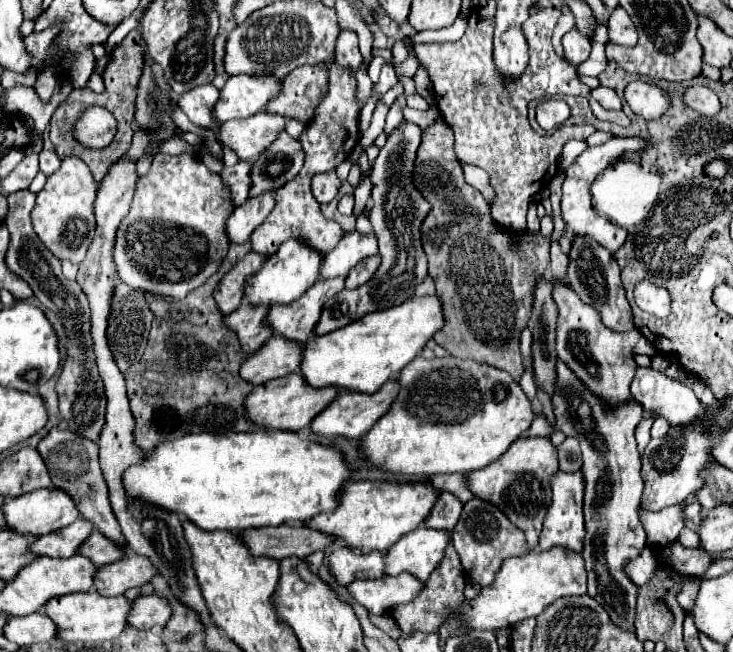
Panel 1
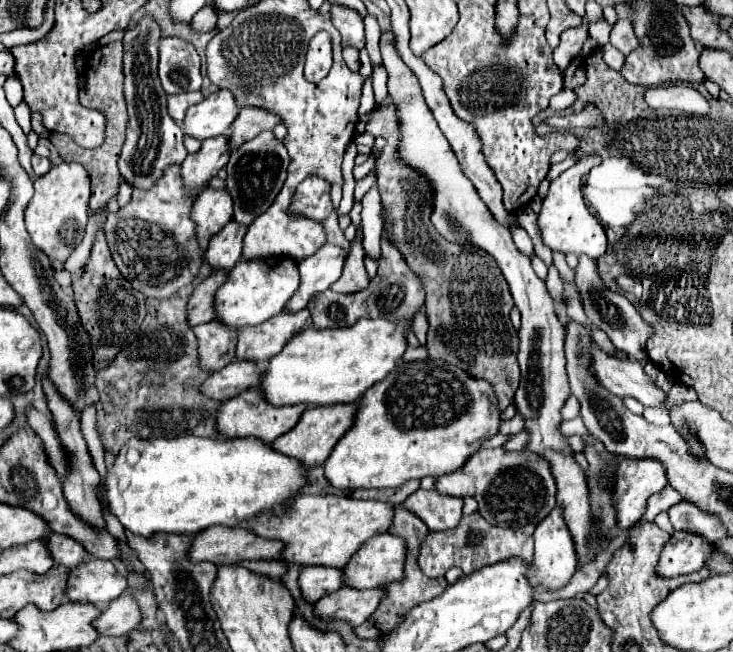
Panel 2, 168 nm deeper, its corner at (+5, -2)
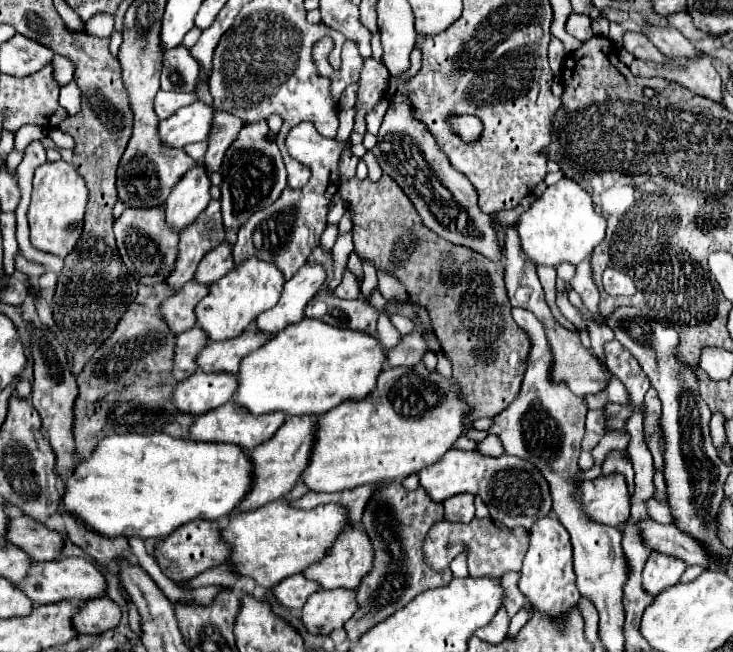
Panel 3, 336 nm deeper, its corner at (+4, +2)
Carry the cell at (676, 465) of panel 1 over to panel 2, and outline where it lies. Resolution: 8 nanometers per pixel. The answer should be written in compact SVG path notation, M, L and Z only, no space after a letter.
M621 457L619 469L617 469L617 483L615 483L615 503L617 503L617 521L619 529L627 529L635 525L643 513L647 511L647 501L655 493L661 493L669 485L665 465L657 459L631 459L631 457Z

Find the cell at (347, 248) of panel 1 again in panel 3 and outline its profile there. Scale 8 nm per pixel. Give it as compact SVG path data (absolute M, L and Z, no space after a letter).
M306 263L306 267L298 271L298 275L284 283L280 301L272 309L262 311L256 317L256 329L268 335L276 335L278 331L282 331L286 323L296 323L298 319L302 319L306 303L318 293L324 279L326 273L320 265Z

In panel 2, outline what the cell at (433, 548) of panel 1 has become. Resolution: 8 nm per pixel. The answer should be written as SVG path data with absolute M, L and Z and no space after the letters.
M377 535L347 563L345 585L357 589L373 589L383 583L405 579L407 543L399 535Z

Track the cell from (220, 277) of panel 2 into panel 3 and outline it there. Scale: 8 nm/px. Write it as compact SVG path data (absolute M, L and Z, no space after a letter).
M190 281L190 283L186 283L186 287L178 289L172 297L168 297L160 305L160 317L170 327L170 331L184 333L196 325L194 307L206 295L206 291L208 291L208 287L202 287L200 283Z

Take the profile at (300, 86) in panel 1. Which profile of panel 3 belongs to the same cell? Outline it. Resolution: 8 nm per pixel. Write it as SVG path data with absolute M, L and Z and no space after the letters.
M218 111L214 115L212 129L210 129L210 135L206 139L206 143L208 143L208 151L204 155L206 171L220 169L226 147L230 147L230 143L234 141L234 135L238 135L238 131L242 127L244 127L244 123L240 119L234 119L234 115L224 115L222 111Z

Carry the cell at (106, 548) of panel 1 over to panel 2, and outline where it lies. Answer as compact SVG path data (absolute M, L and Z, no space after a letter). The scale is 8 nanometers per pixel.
M49 533L47 545L49 545L49 551L51 551L53 559L55 559L59 565L65 565L65 567L69 567L69 569L81 565L81 563L85 561L85 557L89 555L79 541L75 541L73 537L57 535L57 533Z

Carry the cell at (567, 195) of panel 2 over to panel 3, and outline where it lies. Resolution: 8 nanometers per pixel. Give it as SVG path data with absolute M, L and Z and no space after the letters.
M564 177L560 183L548 187L542 193L542 197L538 197L528 207L528 211L520 215L516 231L520 237L522 251L534 267L538 265L558 267L564 261L578 265L604 239L606 219L594 211L590 195L572 179Z

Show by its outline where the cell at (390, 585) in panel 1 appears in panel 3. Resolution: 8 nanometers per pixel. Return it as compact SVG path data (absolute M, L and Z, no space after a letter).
M320 589L306 601L300 621L308 633L330 635L334 629L340 629L350 619L350 615L354 615L354 607L354 591Z

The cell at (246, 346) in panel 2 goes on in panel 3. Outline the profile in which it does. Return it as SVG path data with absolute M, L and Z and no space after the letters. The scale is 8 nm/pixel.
M246 331L234 339L222 343L208 343L196 357L198 369L206 373L232 373L238 371L238 359L256 351L272 335L260 335L260 331Z

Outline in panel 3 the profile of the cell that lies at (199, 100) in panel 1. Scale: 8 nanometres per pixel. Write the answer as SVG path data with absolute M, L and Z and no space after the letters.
M158 91L156 97L154 97L154 111L156 111L158 119L168 119L180 107L190 105L196 99L198 97L194 93L166 93L166 91Z

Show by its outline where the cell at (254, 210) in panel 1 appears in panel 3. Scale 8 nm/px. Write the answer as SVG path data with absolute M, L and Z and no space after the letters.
M228 241L220 243L214 251L208 251L196 269L194 281L202 285L212 285L216 279L226 275L234 267L230 251L232 251L232 245Z

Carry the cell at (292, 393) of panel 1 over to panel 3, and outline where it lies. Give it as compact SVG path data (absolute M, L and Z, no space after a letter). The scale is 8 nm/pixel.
M228 401L226 405L220 405L218 409L200 415L190 427L190 439L208 443L234 443L242 451L252 451L260 443L268 441L282 423L282 415L260 415L258 419L254 419L254 415L248 415L248 411L238 411L238 407L234 407L234 403Z

